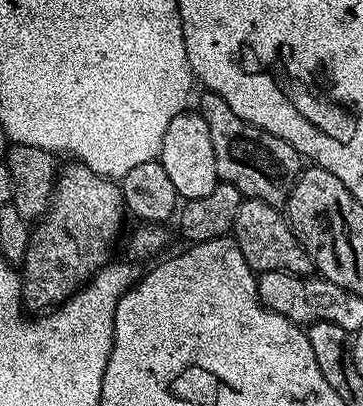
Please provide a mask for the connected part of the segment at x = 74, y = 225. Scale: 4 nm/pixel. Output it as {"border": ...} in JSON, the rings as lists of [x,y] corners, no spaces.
{"border":[[[70,162],[59,171],[54,182],[54,194],[44,219],[30,233],[30,245],[20,265],[22,302],[31,313],[42,314],[63,304],[74,295],[95,272],[111,259],[110,251],[122,232],[122,219],[127,219],[126,203],[122,200],[121,187],[115,181],[88,170],[88,166]]]}

